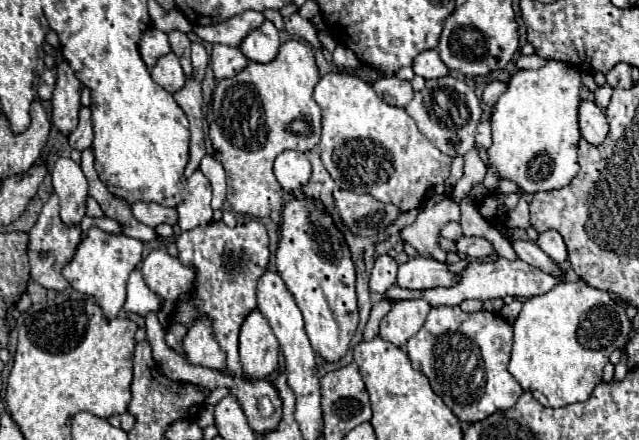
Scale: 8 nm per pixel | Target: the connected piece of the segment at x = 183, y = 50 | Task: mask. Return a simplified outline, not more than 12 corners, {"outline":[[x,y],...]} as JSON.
{"outline":[[181,31],[169,33],[173,53],[191,77],[191,41]]}

